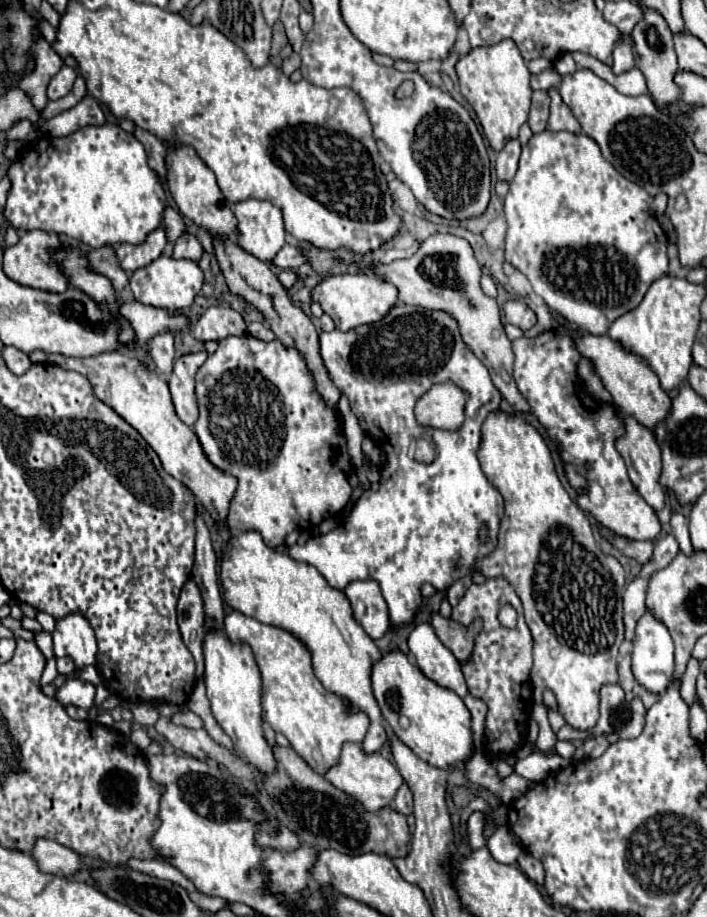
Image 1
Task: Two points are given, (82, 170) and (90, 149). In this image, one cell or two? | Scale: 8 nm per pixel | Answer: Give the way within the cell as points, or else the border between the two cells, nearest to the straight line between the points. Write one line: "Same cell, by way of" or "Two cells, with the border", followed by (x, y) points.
Same cell, by way of (90, 162)

